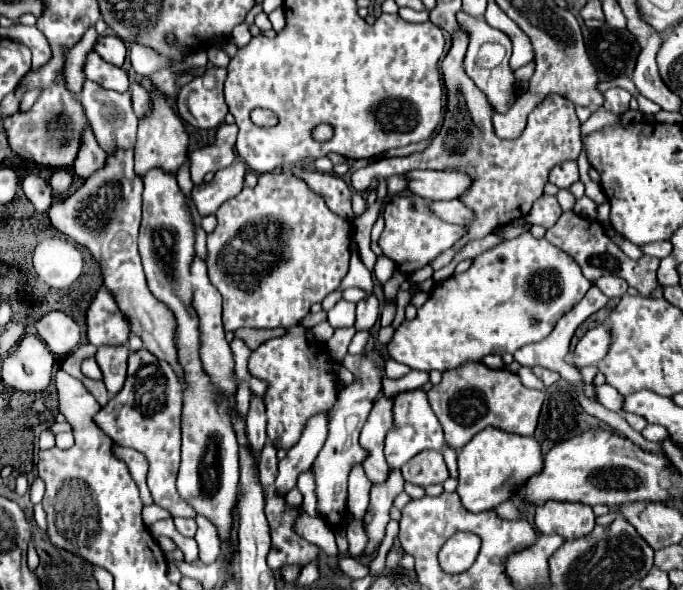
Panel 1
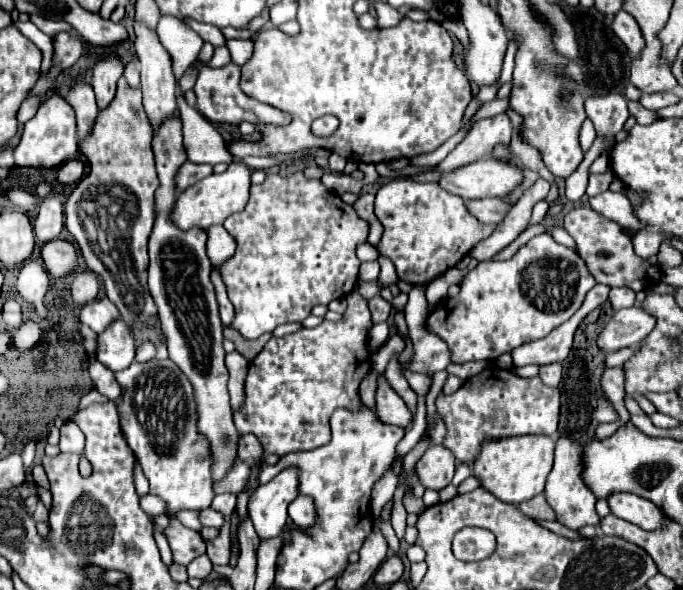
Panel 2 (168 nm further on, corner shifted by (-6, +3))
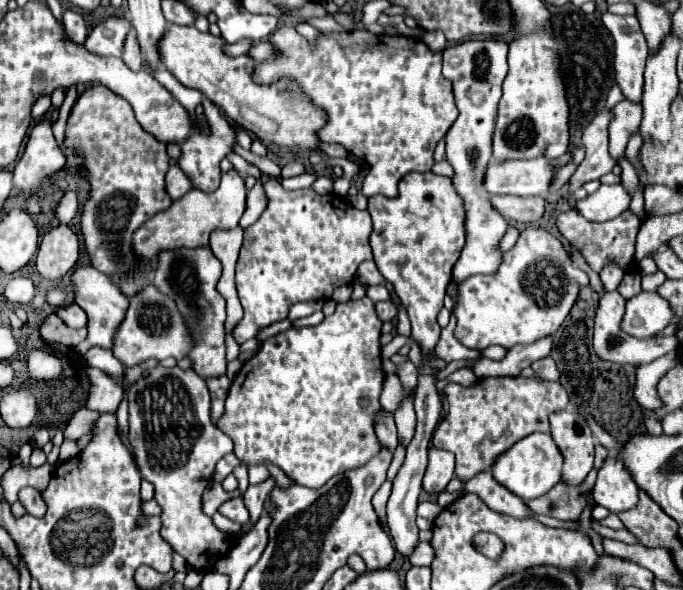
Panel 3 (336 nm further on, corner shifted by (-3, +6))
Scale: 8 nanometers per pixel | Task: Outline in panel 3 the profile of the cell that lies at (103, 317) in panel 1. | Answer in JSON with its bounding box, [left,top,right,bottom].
[57,303,87,329]

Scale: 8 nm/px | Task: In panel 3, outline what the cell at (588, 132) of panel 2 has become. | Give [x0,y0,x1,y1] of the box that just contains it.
[499,227,519,253]

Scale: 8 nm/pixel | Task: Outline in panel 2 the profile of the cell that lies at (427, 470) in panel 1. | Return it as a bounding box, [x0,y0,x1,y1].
[416,446,456,490]

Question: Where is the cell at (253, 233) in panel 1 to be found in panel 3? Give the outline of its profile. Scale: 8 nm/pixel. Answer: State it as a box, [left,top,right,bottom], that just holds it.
[233,179,373,345]

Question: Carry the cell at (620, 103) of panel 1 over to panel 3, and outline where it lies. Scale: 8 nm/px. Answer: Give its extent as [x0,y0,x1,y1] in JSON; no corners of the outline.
[569,109,615,193]

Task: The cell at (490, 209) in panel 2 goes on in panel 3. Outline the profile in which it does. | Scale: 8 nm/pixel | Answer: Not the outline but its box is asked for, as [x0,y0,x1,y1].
[491,195,545,221]

